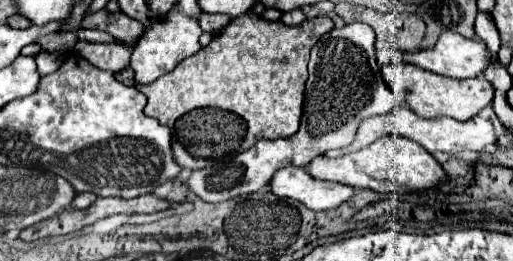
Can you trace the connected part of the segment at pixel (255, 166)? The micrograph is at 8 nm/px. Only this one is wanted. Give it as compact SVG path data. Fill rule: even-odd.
M346 24L344 28L334 28L328 34L324 34L314 46L308 62L308 80L306 80L306 92L304 92L304 116L300 130L292 138L284 140L260 140L250 150L234 156L218 160L214 166L206 166L200 170L194 170L188 176L188 190L194 192L204 202L224 202L238 196L246 196L252 192L258 192L264 188L264 184L270 182L276 170L292 164L292 166L308 166L316 156L324 154L330 148L342 148L352 142L352 136L360 124L360 120L376 114L390 112L396 104L404 100L404 94L392 92L388 84L384 84L384 78L380 74L380 68L376 64L374 56L374 30L368 24Z

